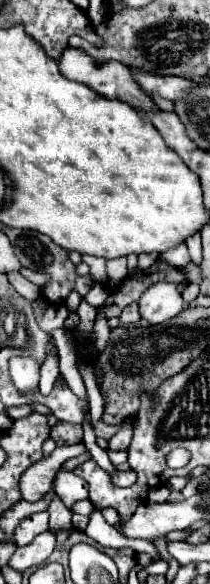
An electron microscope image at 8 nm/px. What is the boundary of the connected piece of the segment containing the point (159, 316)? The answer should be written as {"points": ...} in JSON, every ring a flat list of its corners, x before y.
{"points":[[158,282,152,284,138,300,140,316,150,324,162,324,178,316,184,310,184,300,176,284]]}

